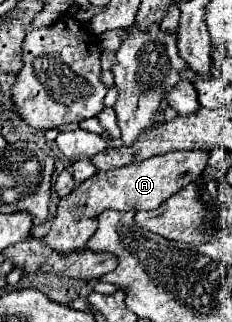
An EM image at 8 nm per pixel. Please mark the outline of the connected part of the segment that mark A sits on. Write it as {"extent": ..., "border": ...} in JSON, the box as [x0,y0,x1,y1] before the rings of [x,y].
{"extent":[44,150,208,254],"border":[[[174,150],[170,154],[160,154],[142,162],[134,162],[124,168],[116,168],[110,172],[98,172],[92,178],[78,184],[74,194],[60,198],[58,214],[52,220],[52,228],[44,242],[52,246],[56,252],[66,254],[86,246],[88,238],[97,228],[100,212],[112,210],[154,210],[162,202],[166,202],[172,194],[176,194],[182,186],[190,184],[200,176],[206,168],[208,152],[206,150]]]}

